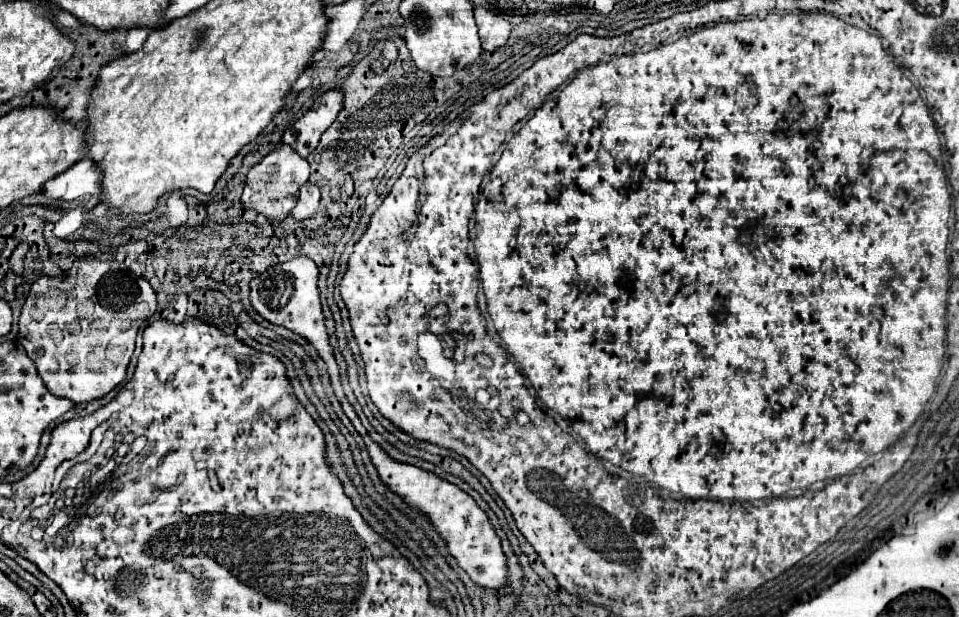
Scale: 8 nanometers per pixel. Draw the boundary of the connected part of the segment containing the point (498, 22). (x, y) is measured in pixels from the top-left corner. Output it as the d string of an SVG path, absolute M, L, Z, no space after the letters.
M482 6L474 8L474 18L476 18L480 40L482 40L482 50L492 52L508 42L510 24L506 20L502 20L500 16L496 16L494 12L490 12Z

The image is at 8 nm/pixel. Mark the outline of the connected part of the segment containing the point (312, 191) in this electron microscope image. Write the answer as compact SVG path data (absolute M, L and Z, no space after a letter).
M306 182L300 186L300 196L298 196L298 204L296 208L292 210L292 216L296 220L306 220L306 218L312 218L314 212L318 210L320 206L320 190L318 186Z

